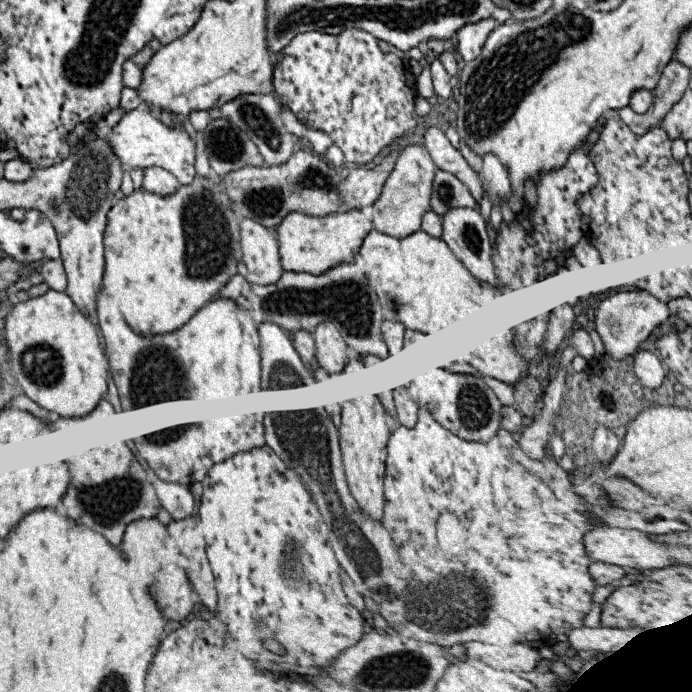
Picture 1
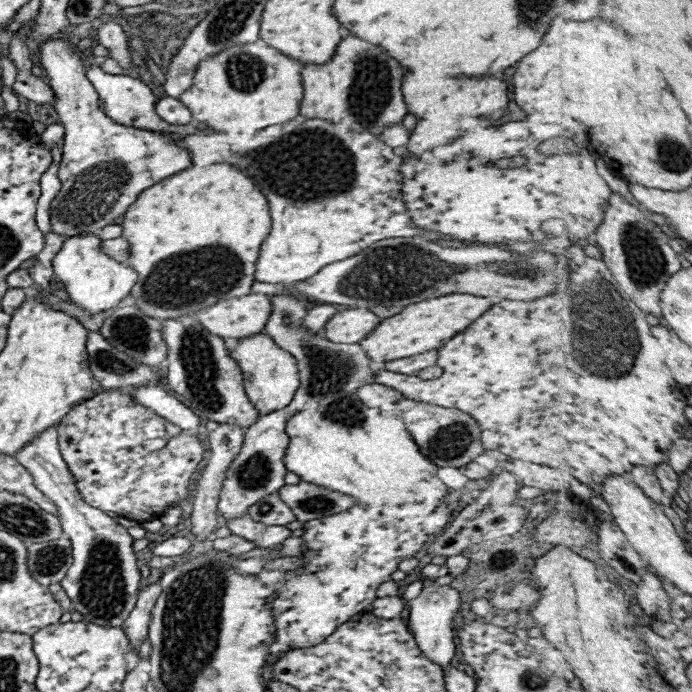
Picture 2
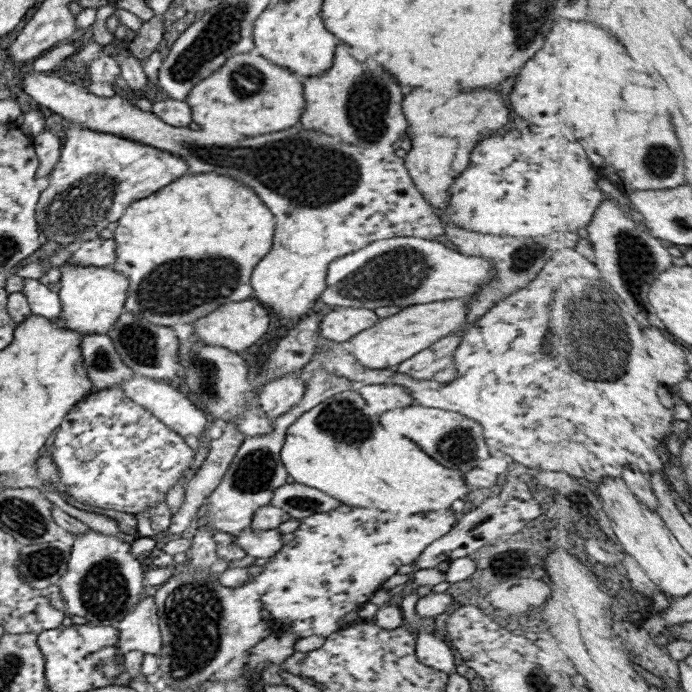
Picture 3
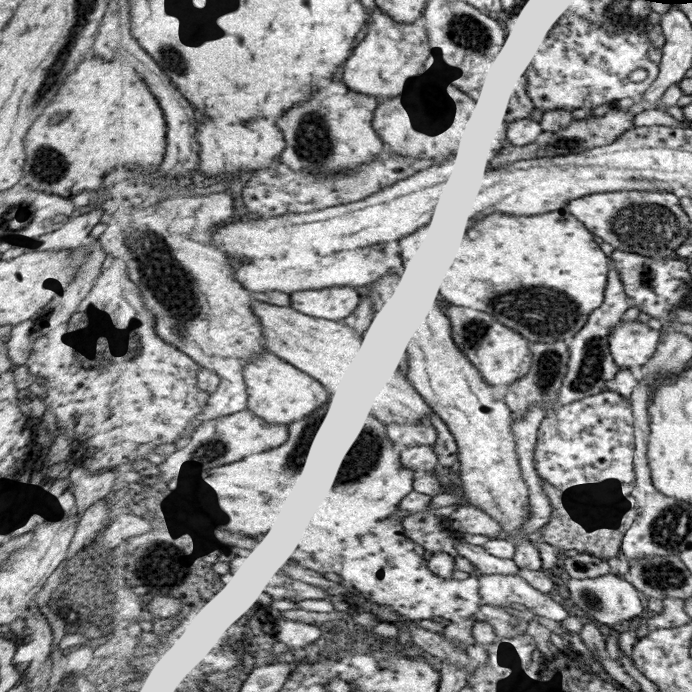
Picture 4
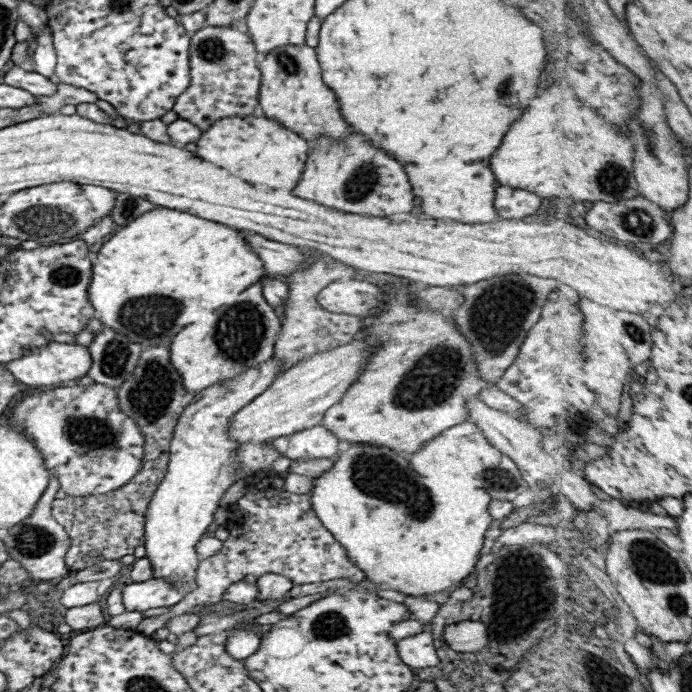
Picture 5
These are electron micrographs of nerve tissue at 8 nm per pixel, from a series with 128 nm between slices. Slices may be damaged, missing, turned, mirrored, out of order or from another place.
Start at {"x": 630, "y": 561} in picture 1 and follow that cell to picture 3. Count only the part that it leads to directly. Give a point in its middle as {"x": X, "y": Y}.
{"x": 646, "y": 537}

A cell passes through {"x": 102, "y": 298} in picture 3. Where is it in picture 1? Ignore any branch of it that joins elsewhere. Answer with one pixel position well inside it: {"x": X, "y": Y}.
{"x": 139, "y": 139}

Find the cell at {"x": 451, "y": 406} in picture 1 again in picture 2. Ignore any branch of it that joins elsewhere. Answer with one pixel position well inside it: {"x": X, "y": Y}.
{"x": 448, "y": 438}

